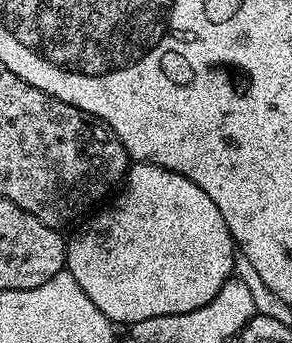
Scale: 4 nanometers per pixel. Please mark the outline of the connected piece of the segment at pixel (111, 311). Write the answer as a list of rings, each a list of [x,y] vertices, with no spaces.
[[[135,162],[114,198],[112,206],[104,205],[100,214],[92,213],[92,218],[69,238],[65,267],[73,280],[81,284],[81,292],[101,308],[106,318],[115,324],[134,324],[153,316],[193,312],[221,292],[221,284],[232,277],[237,247],[225,224],[225,216],[221,216],[217,204],[193,180],[148,162]]]

